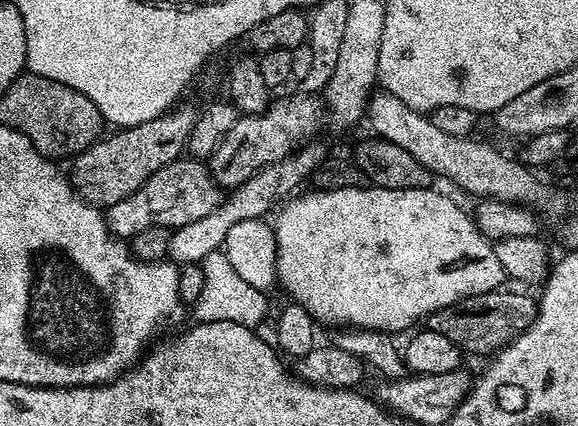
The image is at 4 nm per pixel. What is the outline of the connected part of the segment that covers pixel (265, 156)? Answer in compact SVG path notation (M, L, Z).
M298 96L272 101L259 114L245 114L233 124L232 130L209 159L209 169L216 182L223 188L239 186L261 168L289 157L291 153L310 143L323 126L325 102L319 96Z

